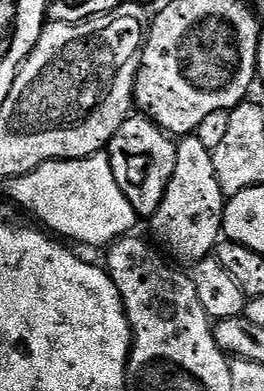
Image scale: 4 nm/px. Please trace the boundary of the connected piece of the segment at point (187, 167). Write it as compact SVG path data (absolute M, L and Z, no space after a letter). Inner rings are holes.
M197 135L184 137L178 143L177 157L175 158L175 174L167 186L167 194L163 194L163 202L159 210L151 217L153 232L168 247L166 255L183 266L192 266L212 255L223 236L223 216L227 197L219 186L219 178L215 174L215 162L210 148L199 142Z

